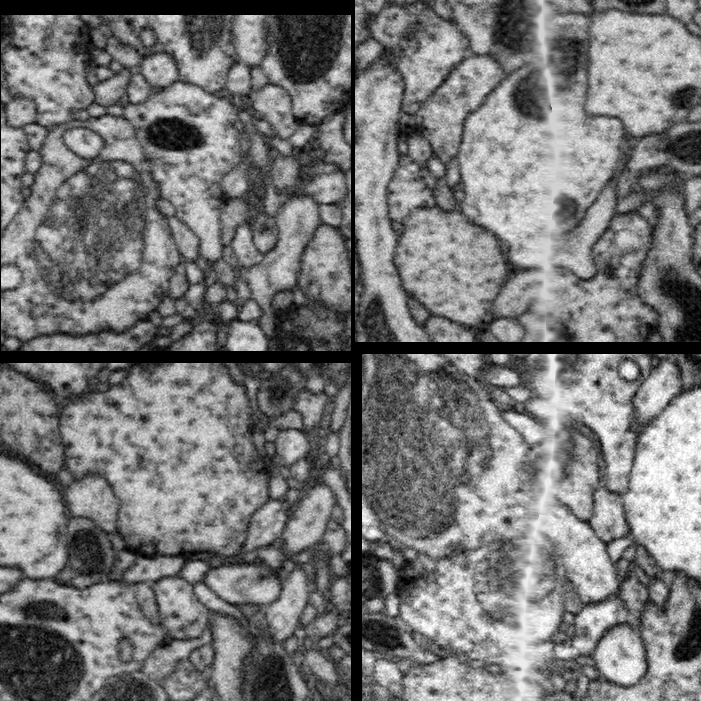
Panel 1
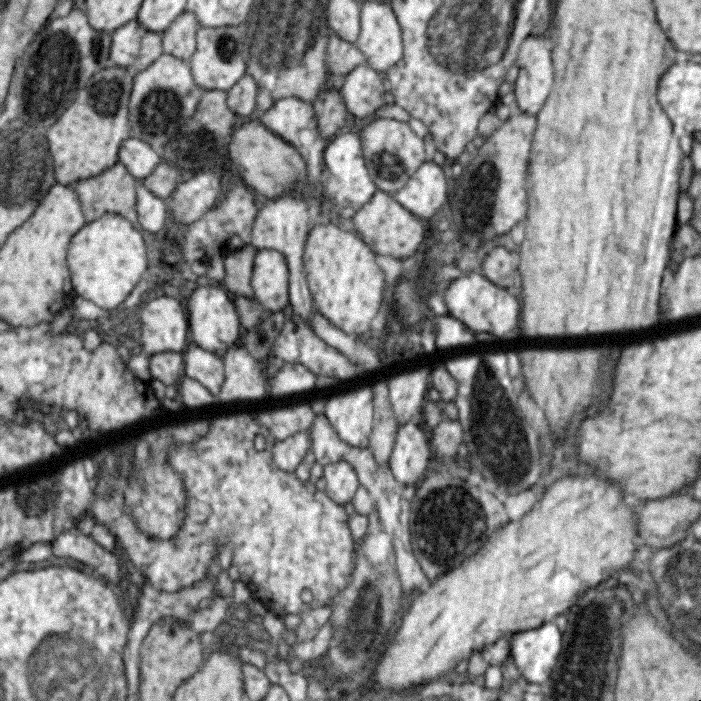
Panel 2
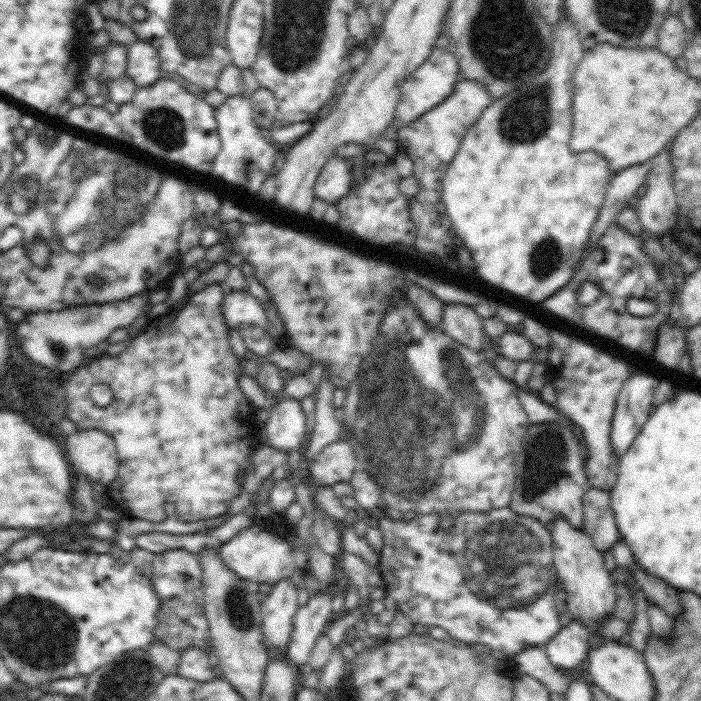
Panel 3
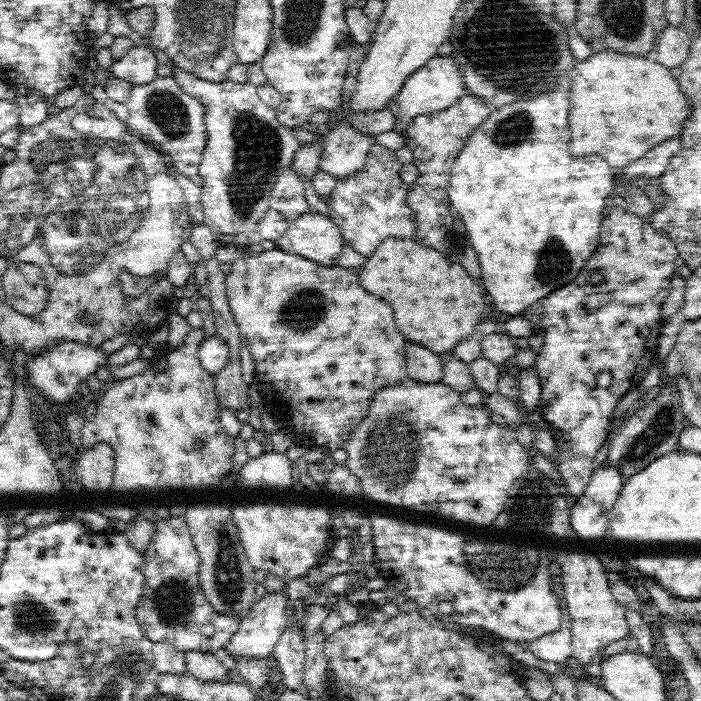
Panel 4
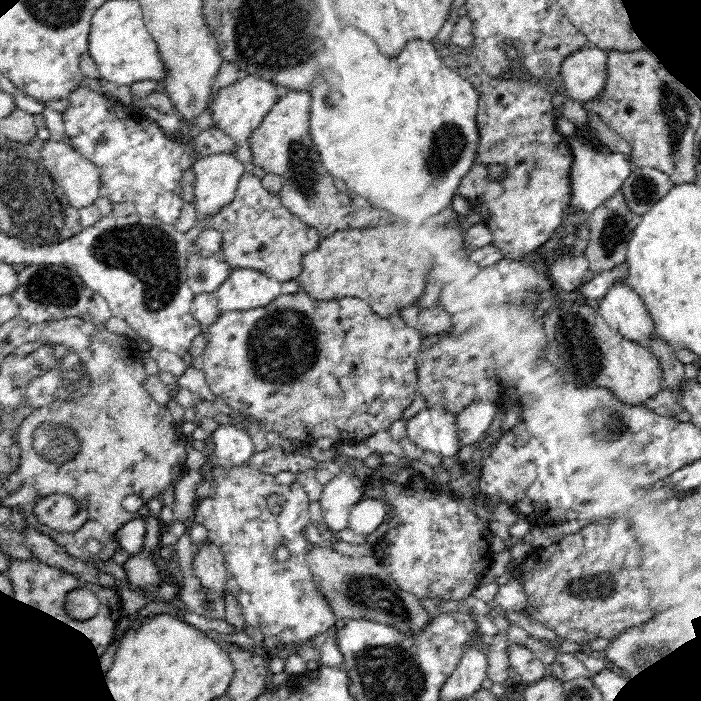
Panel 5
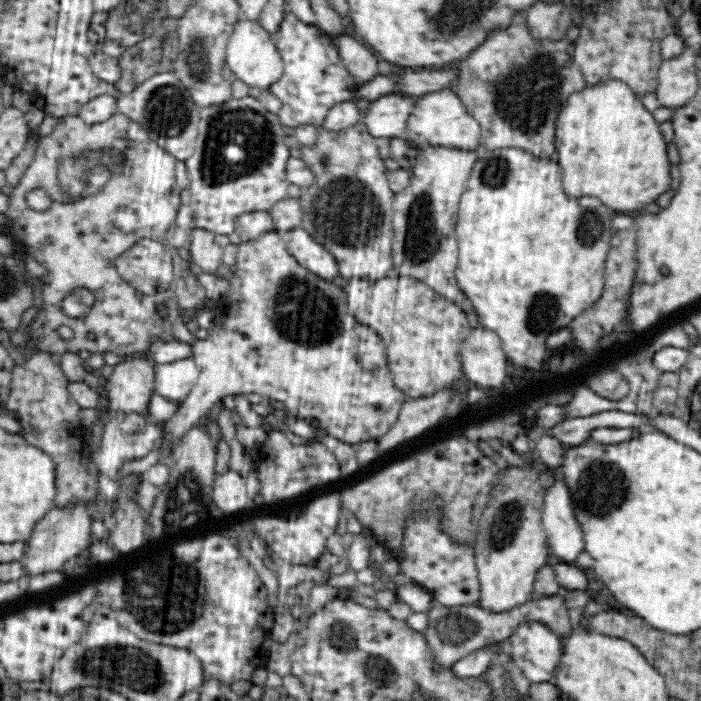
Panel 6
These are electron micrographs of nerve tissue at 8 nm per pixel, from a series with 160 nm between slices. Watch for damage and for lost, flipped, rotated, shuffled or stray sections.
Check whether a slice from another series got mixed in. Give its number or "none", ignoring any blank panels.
2

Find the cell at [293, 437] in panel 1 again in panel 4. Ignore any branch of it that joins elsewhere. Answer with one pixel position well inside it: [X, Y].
[271, 475]

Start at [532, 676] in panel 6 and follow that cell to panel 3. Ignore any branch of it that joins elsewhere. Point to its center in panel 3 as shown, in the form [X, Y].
[492, 579]

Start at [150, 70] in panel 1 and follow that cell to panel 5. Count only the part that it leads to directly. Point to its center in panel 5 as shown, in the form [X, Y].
[1, 278]

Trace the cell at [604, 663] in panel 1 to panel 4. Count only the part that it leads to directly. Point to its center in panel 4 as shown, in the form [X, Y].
[634, 679]

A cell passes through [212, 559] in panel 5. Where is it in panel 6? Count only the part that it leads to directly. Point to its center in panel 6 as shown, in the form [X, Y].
[133, 383]

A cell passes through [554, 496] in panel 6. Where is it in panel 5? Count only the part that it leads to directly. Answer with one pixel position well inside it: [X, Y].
[623, 307]

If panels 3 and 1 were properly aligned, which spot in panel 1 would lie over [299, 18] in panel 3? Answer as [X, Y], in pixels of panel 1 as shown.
[305, 27]

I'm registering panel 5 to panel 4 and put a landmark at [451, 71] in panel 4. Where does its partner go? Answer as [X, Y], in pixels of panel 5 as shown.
[247, 72]

